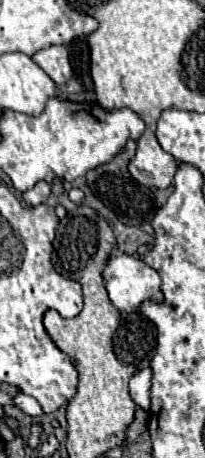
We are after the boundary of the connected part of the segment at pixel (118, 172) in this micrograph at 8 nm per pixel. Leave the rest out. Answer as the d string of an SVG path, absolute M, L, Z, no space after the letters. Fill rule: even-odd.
M129 139L127 141L127 145L125 145L125 149L119 153L119 155L115 155L115 159L111 159L109 163L103 163L103 165L99 165L99 167L95 167L95 169L91 169L85 177L87 177L87 185L89 185L89 189L125 223L125 225L141 225L141 223L151 223L151 219L153 219L153 215L155 215L155 195L153 195L153 191L149 189L149 187L143 187L143 185L139 185L131 175L129 175L129 171L127 171L127 163L129 163L129 159L133 157L133 153L135 153L135 141L133 139Z

